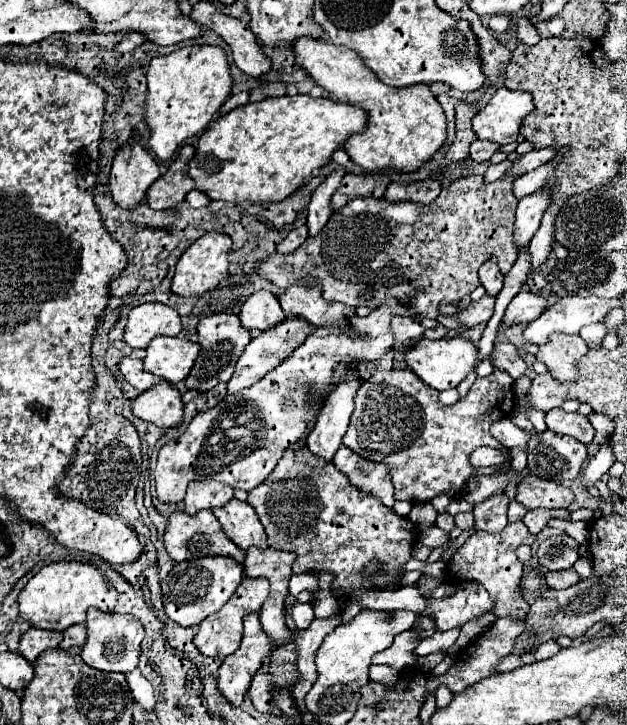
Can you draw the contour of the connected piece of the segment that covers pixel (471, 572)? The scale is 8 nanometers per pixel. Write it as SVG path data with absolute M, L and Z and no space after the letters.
M509 522L507 528L499 534L487 534L487 532L473 532L469 540L457 548L453 558L447 564L447 580L459 582L459 580L473 580L479 582L491 596L495 604L495 614L501 616L517 616L523 618L527 614L527 600L521 594L519 582L523 573L523 562L517 560L515 551L521 544L531 544L535 542L535 536L529 532L529 528L519 522Z

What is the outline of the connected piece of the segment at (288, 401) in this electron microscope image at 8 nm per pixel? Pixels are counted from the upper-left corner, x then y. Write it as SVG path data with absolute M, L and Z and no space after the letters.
M387 300L383 306L375 308L367 318L359 318L355 316L353 320L349 320L351 326L355 326L361 334L369 334L369 340L359 340L359 338L351 338L349 334L337 334L331 332L329 328L317 328L315 332L311 332L307 336L307 340L303 342L303 346L299 346L289 360L285 360L283 364L279 364L279 368L275 368L275 372L269 372L263 380L259 380L257 384L253 384L251 388L245 388L243 392L239 392L239 396L225 396L215 408L199 412L187 426L187 430L179 436L169 440L161 450L159 450L159 458L157 458L157 466L155 466L155 486L157 486L157 498L165 504L177 504L185 498L185 490L187 484L193 480L205 480L207 476L211 476L211 480L219 480L229 484L231 488L241 488L245 492L251 492L253 488L257 488L275 468L275 464L279 462L279 456L295 442L299 440L305 432L311 432L313 428L313 420L315 420L315 412L307 406L309 396L317 396L325 390L329 390L331 380L333 380L333 368L339 362L371 362L371 360L379 360L385 356L387 350L393 348L393 334L389 330L389 320L391 316L401 314L401 316L415 316L415 312L409 306L399 304L397 300Z

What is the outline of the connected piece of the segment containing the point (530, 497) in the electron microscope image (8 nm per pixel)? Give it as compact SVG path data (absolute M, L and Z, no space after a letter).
M527 476L515 494L515 500L525 508L569 508L573 502L573 492L561 484L541 480L537 476Z

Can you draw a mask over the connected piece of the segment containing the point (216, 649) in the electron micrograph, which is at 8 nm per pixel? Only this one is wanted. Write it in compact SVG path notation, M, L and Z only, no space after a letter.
M243 578L239 588L235 590L233 598L219 612L215 612L215 616L207 616L207 620L203 620L203 624L197 626L197 634L195 634L193 642L199 648L199 652L203 656L215 656L215 658L225 658L225 656L233 654L241 642L243 618L247 614L259 612L259 608L263 606L263 600L267 598L269 587L269 581L263 580L263 578Z

